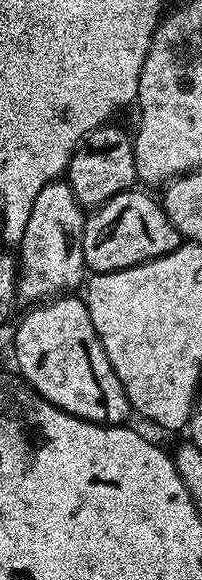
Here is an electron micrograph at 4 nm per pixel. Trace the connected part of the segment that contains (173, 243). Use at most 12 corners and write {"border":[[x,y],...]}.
{"border":[[134,187],[86,216],[86,270],[175,251],[180,231]]}

